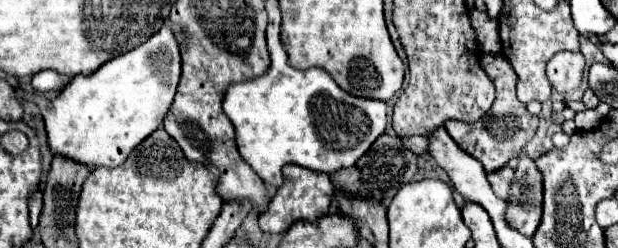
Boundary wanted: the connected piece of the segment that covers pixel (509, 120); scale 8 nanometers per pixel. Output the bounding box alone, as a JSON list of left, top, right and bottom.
[445,55,539,173]

